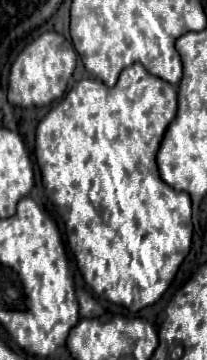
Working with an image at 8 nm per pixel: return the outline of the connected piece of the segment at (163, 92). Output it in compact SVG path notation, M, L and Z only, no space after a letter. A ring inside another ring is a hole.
M135 62L131 66L127 66L121 74L119 74L119 80L113 88L105 86L103 82L99 80L91 80L91 78L85 78L85 80L79 80L75 84L75 88L71 88L63 100L53 106L49 110L49 114L39 122L37 126L37 140L35 140L35 158L37 158L37 164L41 168L41 176L43 176L43 186L45 186L45 194L47 198L55 204L57 212L63 216L65 220L65 234L67 234L67 244L71 248L71 252L75 254L77 258L77 266L85 278L85 282L93 288L95 294L99 294L101 298L107 298L115 304L121 304L125 308L129 308L131 312L137 312L145 306L151 306L155 304L163 292L169 288L169 284L173 282L175 278L175 272L179 268L179 264L183 262L183 258L187 256L189 248L191 248L191 198L187 192L177 192L173 190L169 184L165 184L161 178L159 178L159 172L157 172L157 162L155 162L155 156L157 156L157 150L159 150L159 142L167 130L167 126L171 124L171 120L175 118L175 112L177 112L177 90L175 86L171 86L169 82L163 82L161 78L153 76L153 74L147 74L147 70Z

